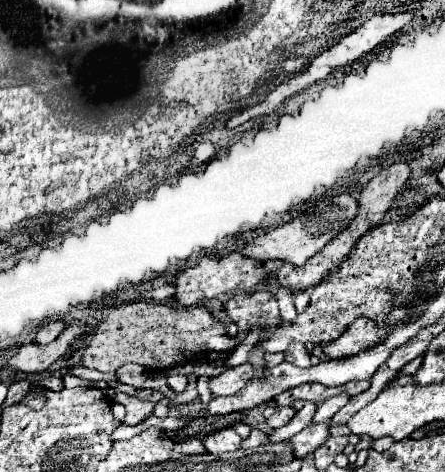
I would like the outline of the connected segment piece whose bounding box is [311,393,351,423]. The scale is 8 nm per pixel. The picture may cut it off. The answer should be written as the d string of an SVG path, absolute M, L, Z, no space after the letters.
M339 393L339 395L333 395L333 397L327 397L325 401L321 401L317 405L317 411L311 419L311 423L323 423L327 419L331 419L343 405L347 405L347 401L351 399L349 393Z

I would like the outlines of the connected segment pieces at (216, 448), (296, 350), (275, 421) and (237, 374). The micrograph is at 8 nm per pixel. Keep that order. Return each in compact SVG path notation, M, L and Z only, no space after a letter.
M225 427L213 435L207 435L201 443L211 455L221 455L227 451L237 451L241 447L241 437L235 433L233 427Z
M293 341L287 349L285 349L285 361L287 363L293 363L293 365L299 365L299 367L309 367L309 353L307 353L307 349L305 349L305 345L303 343L297 343L297 341Z
M277 407L275 413L267 419L267 425L271 429L277 429L277 427L283 427L285 423L289 423L289 419L295 415L295 409L293 407Z
M245 363L245 365L239 365L239 367L227 369L219 377L213 377L209 381L209 391L215 397L233 395L233 393L241 391L247 385L247 381L251 381L251 379L253 379L253 365L251 363Z

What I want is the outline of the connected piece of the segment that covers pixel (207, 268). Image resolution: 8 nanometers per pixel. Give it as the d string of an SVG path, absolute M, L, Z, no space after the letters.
M229 253L223 257L203 257L195 267L189 267L185 271L181 271L175 281L175 299L179 301L179 305L183 307L193 307L203 299L213 299L219 295L233 295L239 291L249 291L255 285L259 285L261 281L265 281L265 277L279 269L283 263L277 261L255 261L249 257L243 257L241 253Z

